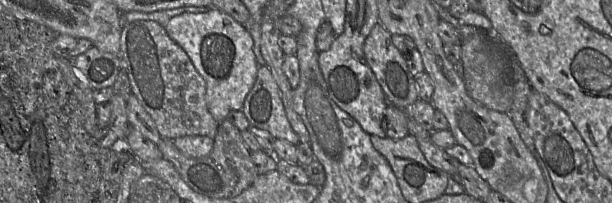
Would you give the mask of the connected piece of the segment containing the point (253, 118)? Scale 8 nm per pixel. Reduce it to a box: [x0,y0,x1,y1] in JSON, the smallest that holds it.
[243,66,300,146]

